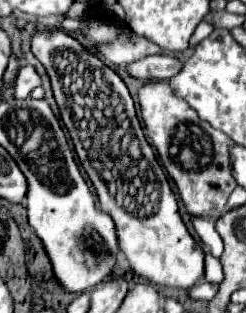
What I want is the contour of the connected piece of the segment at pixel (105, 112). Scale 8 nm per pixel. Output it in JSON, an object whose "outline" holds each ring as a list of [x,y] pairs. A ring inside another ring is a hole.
{"outline":[[[62,30],[36,32],[32,52],[50,76],[60,118],[70,132],[84,172],[96,188],[100,210],[116,224],[118,246],[132,272],[156,286],[192,288],[204,276],[204,250],[180,218],[176,196],[144,138],[124,80]]]}

